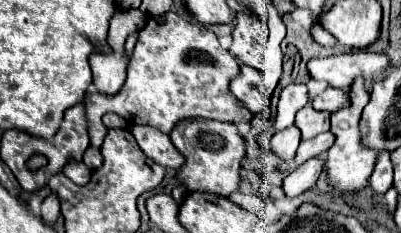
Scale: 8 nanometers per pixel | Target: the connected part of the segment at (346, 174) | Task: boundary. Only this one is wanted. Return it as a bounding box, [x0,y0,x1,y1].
[326,80,376,192]

